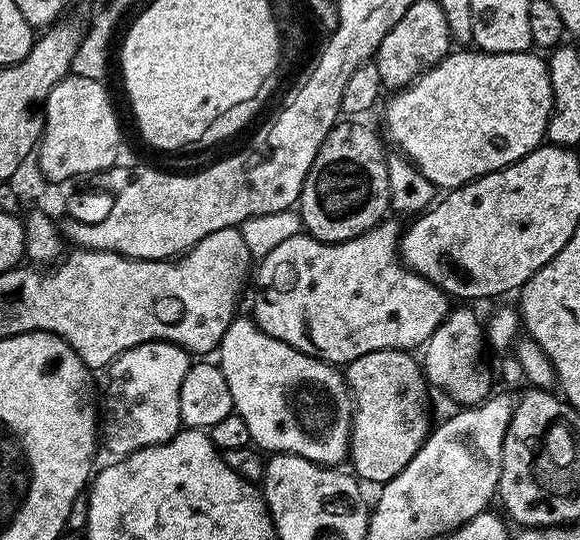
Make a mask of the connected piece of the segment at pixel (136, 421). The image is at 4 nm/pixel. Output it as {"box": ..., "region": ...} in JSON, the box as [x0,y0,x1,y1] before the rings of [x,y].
{"box":[99,340,191,457],"region":[[[152,340],[146,344],[135,346],[114,358],[108,366],[109,381],[105,384],[105,408],[99,412],[99,440],[110,452],[110,457],[130,456],[135,450],[143,450],[147,446],[155,446],[167,442],[183,425],[179,414],[179,386],[183,386],[183,378],[191,363],[190,353],[177,344]]]}

